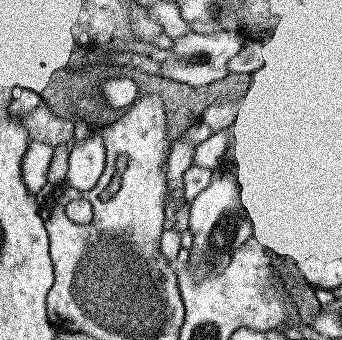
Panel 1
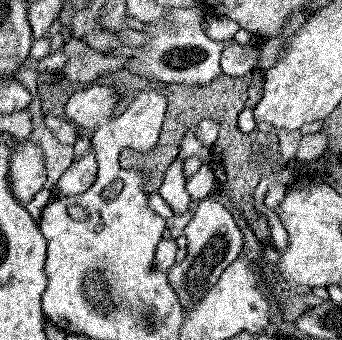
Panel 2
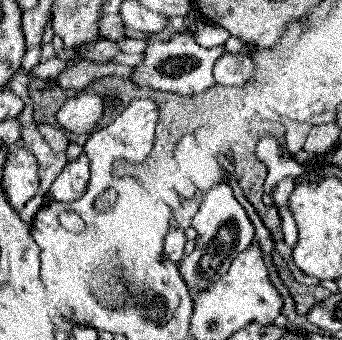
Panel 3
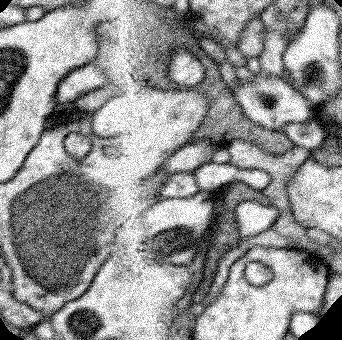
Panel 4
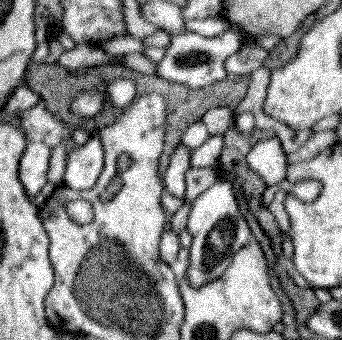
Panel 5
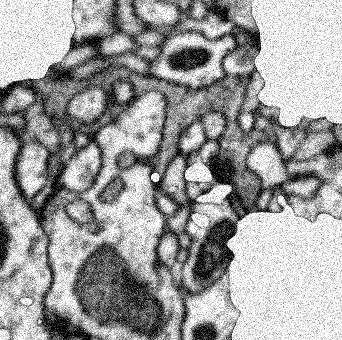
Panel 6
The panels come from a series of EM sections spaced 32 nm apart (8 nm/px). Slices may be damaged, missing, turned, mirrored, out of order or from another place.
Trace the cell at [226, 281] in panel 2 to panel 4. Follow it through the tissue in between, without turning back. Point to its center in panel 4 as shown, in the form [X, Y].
[119, 306]

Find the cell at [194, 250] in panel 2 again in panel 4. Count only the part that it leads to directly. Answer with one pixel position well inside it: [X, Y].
[173, 230]

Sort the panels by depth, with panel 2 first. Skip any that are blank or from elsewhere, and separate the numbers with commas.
2, 3, 6, 5, 1, 4

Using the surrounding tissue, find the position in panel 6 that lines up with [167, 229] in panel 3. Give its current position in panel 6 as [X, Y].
[160, 238]

